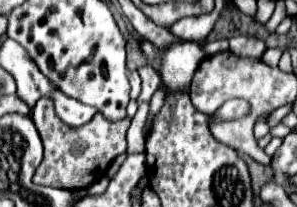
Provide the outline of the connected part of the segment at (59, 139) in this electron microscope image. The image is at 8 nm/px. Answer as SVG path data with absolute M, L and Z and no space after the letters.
M42 97L32 109L32 121L44 143L44 159L32 179L36 185L50 185L70 191L86 189L106 175L106 169L116 155L126 151L126 131L130 127L128 117L122 121L106 121L102 113L96 113L88 125L70 127L54 113L54 103L48 97Z

